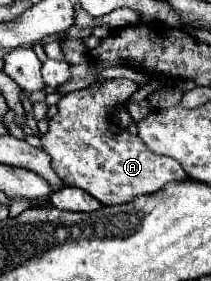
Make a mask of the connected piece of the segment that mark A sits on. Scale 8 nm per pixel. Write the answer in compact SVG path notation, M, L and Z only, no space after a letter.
M119 78L119 80L105 80L101 86L89 86L79 92L69 92L59 100L59 112L49 120L49 132L41 136L43 150L51 156L51 166L57 172L57 176L67 186L77 186L85 192L89 192L93 198L97 198L103 206L115 206L131 202L135 196L141 194L153 194L167 186L169 182L181 182L187 178L183 166L175 162L169 156L153 154L145 142L139 136L131 136L127 130L121 130L111 124L109 120L109 106L111 104L123 104L127 102L135 92L139 84Z

